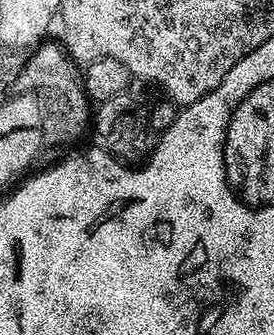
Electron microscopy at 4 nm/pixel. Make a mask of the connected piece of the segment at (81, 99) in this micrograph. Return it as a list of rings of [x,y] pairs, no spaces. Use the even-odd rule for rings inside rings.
[[[41,43],[31,49],[32,57],[25,62],[24,69],[20,72],[20,80],[24,84],[37,84],[34,95],[40,101],[44,113],[42,130],[45,141],[49,145],[72,144],[90,128],[88,91],[84,88],[81,65],[73,60],[59,43],[48,43]]]

